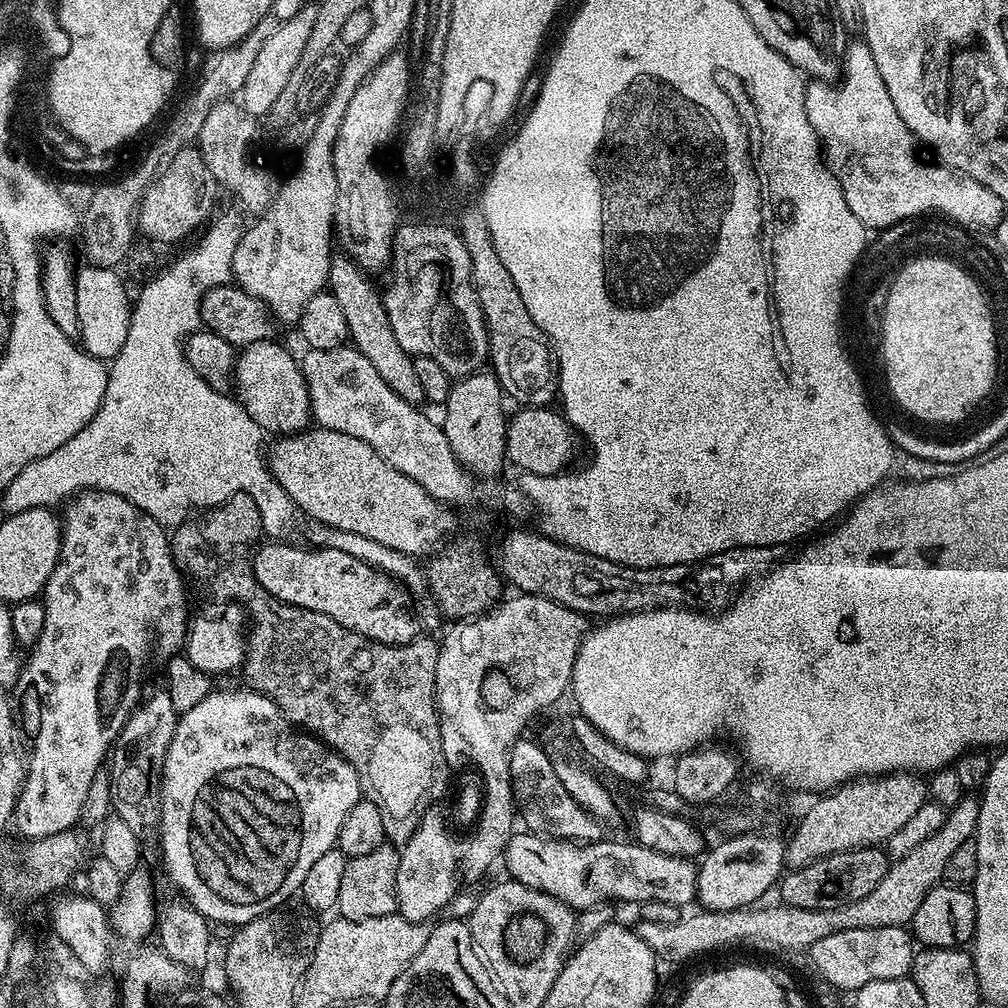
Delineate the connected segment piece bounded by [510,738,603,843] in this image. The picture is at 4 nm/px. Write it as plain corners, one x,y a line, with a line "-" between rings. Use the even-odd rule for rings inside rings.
528,739
516,740
510,752
512,795
516,800
519,817
525,822
523,825
536,835
549,839
574,840
579,843
601,839
601,823
570,797
566,786
559,781
550,758
547,758
543,745

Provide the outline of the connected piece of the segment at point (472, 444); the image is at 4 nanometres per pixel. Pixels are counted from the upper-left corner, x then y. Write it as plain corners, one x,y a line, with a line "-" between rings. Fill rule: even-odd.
477,370
469,376
459,377
452,385
448,401
442,405
442,427
446,442
450,442
450,450
454,450
461,468
480,478
495,477
496,471
506,464
509,417
506,412
504,416
504,400
506,396
496,380
495,372

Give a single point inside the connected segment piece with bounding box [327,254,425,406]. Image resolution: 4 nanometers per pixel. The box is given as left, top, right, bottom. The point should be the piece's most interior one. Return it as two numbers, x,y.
369,330

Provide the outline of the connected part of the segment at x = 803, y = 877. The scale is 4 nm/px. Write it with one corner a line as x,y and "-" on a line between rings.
883,847
855,848
838,854
818,858
801,868
793,868
779,881
778,893
789,908
822,910
841,908
850,902
858,902
882,882
888,872
890,857

